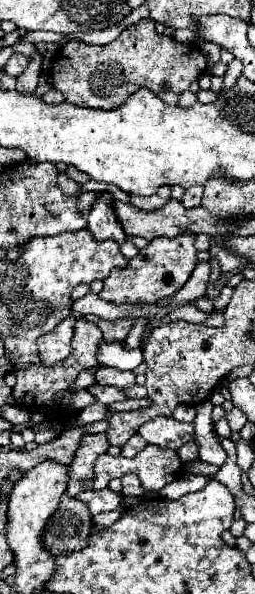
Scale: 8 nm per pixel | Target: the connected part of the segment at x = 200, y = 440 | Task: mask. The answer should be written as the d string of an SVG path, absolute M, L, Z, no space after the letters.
M205 401L197 407L197 417L195 417L195 441L199 445L199 459L209 465L221 467L227 461L227 453L219 445L215 433L213 433L213 421L211 421L211 409L213 403Z

